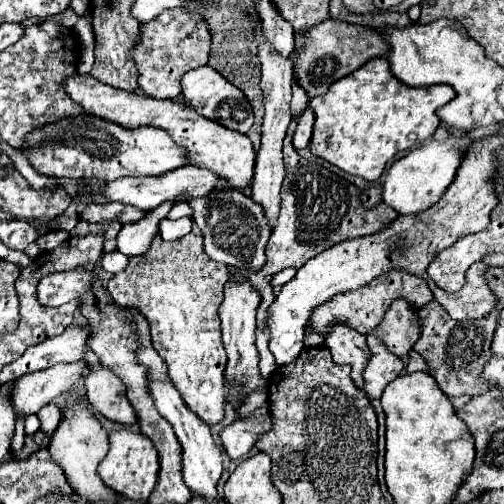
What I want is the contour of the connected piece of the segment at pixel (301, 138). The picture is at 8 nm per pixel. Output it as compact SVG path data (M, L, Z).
M307 104L303 114L299 116L299 122L297 122L297 128L295 128L295 134L293 134L293 146L297 150L309 146L309 140L311 140L311 134L313 134L313 120L315 120L315 114L313 114L311 106Z

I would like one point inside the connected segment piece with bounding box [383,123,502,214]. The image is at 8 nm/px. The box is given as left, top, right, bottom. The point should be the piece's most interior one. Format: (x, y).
(415, 182)

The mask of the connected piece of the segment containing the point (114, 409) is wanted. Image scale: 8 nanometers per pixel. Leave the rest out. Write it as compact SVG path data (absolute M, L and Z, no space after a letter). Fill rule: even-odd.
M89 364L89 374L85 376L85 390L89 404L105 418L119 424L137 422L135 410L125 396L123 382L113 374L113 370L101 364Z

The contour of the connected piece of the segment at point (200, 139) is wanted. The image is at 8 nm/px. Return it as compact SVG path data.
M73 74L65 82L67 94L81 104L89 114L97 118L107 118L109 122L115 122L123 128L141 128L141 126L153 126L165 130L175 144L191 150L191 164L195 166L211 166L217 174L223 174L223 178L231 178L235 186L247 186L247 182L253 180L253 168L255 168L255 152L253 144L245 134L239 134L235 130L227 130L219 126L217 122L211 122L197 114L195 110L173 102L173 100L151 100L139 92L123 92L115 90L93 76L79 76Z

